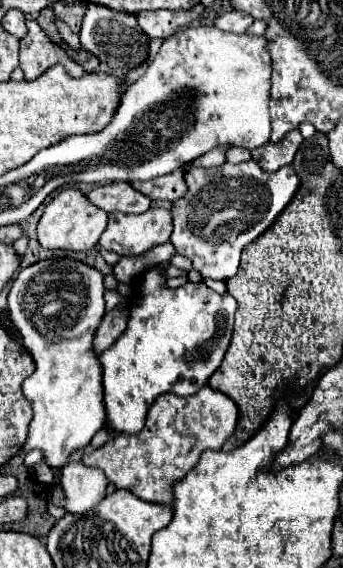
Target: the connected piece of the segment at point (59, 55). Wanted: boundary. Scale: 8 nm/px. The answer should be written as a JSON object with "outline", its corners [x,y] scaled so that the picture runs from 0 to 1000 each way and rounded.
{"outline":[[[79,35],[85,60],[61,70],[61,120],[73,127],[73,141],[102,141],[155,113],[184,113],[207,134],[248,130],[242,116],[195,99],[195,92],[143,70],[143,63],[114,49],[102,35]]]}

